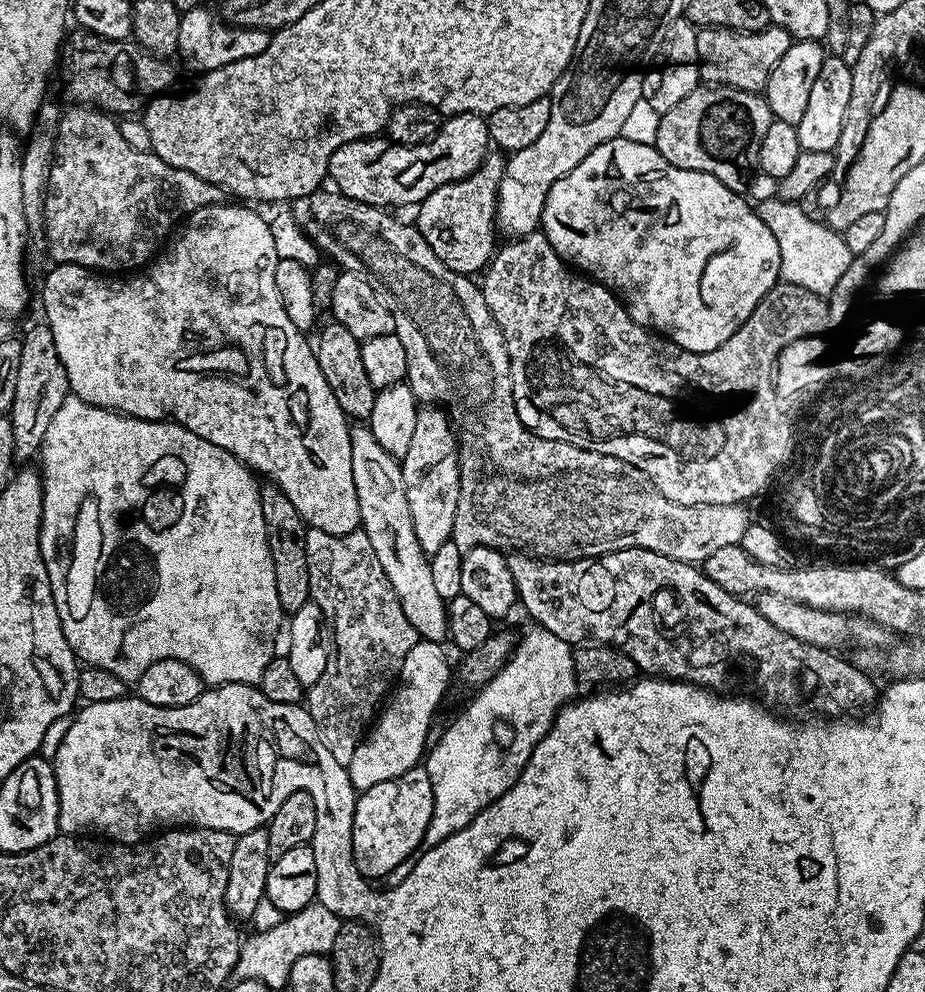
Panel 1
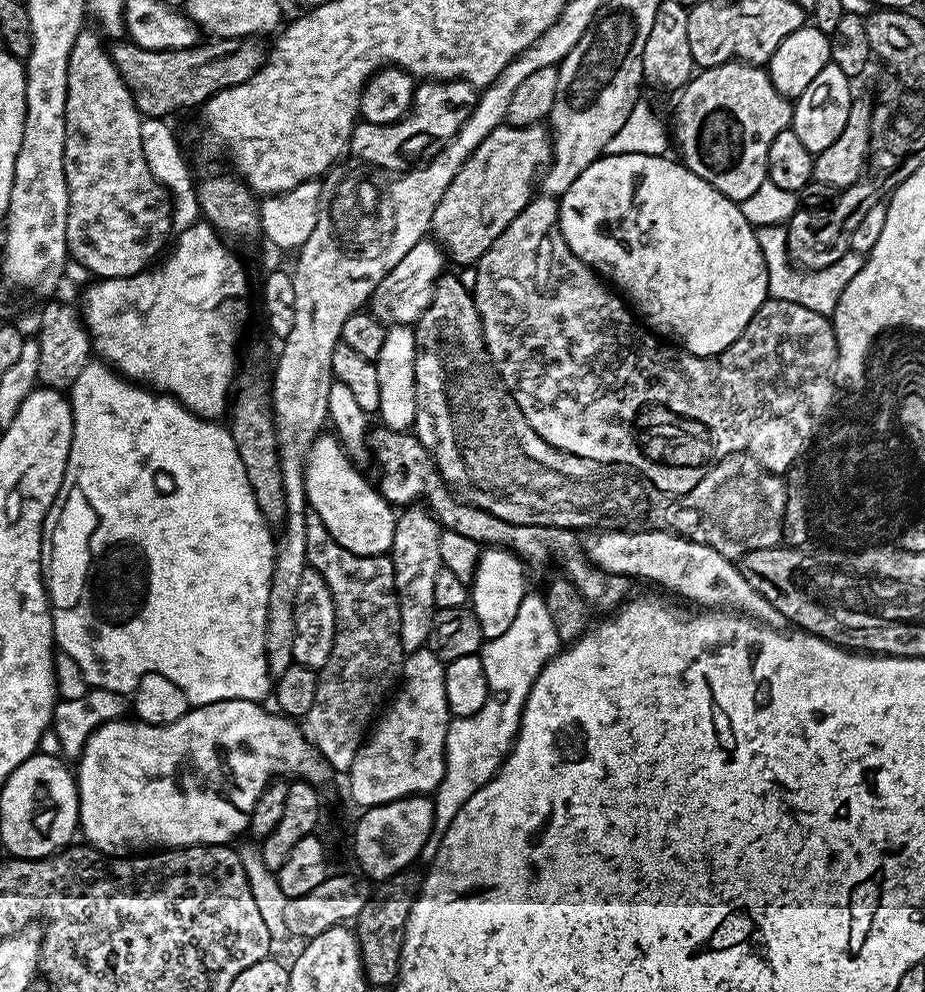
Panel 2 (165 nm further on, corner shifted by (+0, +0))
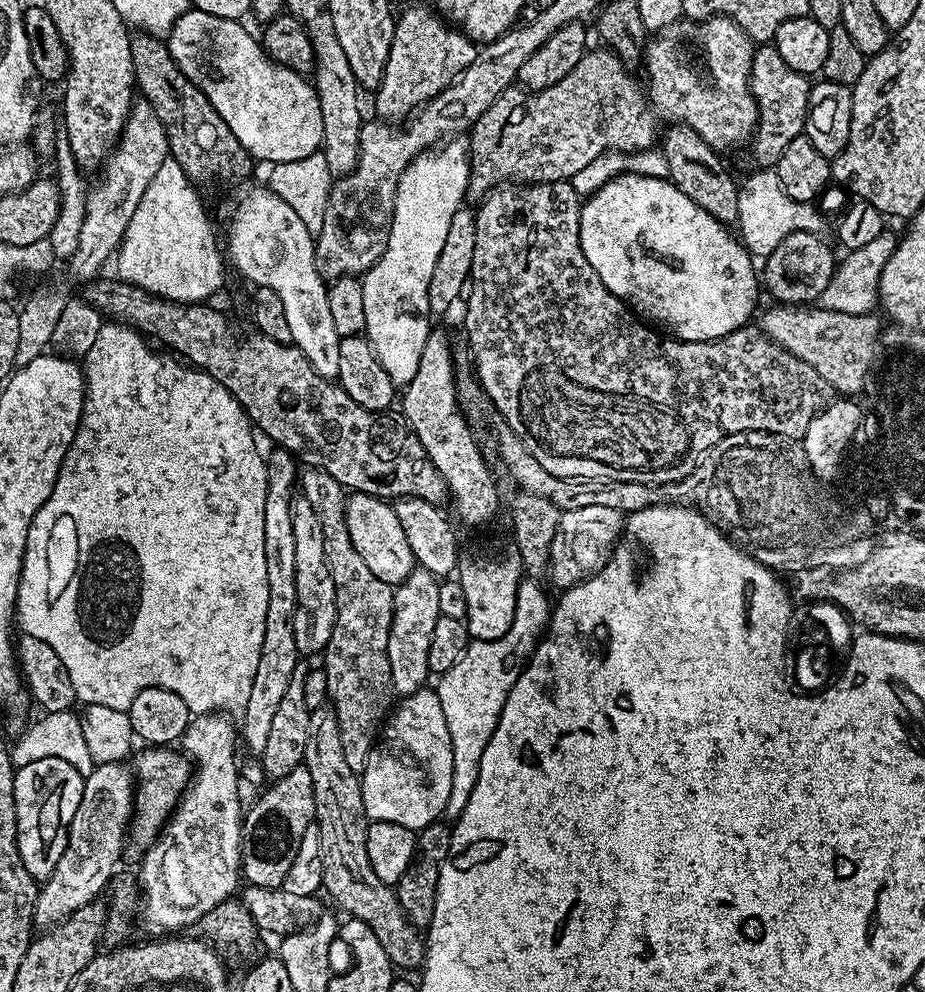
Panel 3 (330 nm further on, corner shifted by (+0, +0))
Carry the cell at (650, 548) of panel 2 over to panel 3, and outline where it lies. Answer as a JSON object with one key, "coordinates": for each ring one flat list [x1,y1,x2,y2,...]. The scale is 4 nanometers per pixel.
{"coordinates":[[582,504,579,508,567,509,558,522,558,530,554,534,554,542,548,559,547,575,552,576,560,590,581,584,589,576,593,576,613,554,624,531,625,513,614,510,610,506,594,506]]}

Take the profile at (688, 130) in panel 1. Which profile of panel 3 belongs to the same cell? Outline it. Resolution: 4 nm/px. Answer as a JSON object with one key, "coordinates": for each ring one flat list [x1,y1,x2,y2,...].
{"coordinates":[[764,42,752,53,752,69,748,79,756,106,760,109,758,127,751,141,750,149,756,155,761,169,771,169,782,158,782,150,794,142,794,138,804,135,804,123,808,117,808,103,812,93,809,77,798,70,790,70,778,54,775,43]]}

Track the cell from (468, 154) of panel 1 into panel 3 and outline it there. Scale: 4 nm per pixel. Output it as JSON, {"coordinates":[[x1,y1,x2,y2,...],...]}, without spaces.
{"coordinates":[[431,7,408,8,396,16,394,42,379,88,375,89,375,115,385,122,404,122,421,106,442,94,474,62,478,48]]}

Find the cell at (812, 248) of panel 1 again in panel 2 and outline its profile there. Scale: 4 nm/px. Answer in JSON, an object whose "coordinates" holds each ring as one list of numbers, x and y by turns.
{"coordinates":[[778,224,762,225,756,228,756,237,758,246,762,250,762,258,766,262,769,297,782,302,798,302,798,306,806,306,823,316,831,317,842,298,842,290,850,286,854,274,858,274,858,270,862,270,864,265,864,256,849,250,839,258,838,262,824,269,801,270,788,256,787,227]]}

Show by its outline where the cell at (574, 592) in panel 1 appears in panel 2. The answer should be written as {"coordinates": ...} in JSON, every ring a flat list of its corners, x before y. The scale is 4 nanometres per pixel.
{"coordinates":[[383,426,373,427,368,433,367,447,370,452,372,448,372,456,377,460,376,468,380,471,378,491,389,504,412,506,417,502,423,502,428,511,439,520,441,529,462,534,465,538,470,538,470,542,481,546,506,548,518,555,525,565,544,564,547,560,557,560,564,567,561,568,563,575,571,580,572,585,584,597,584,603,593,609,601,608,604,614,619,609,629,599,629,577,615,576,589,564,588,557,582,551,581,541,573,529,506,522,502,518,494,518,494,514,478,506,461,500,445,484,432,456,411,431,399,432]]}

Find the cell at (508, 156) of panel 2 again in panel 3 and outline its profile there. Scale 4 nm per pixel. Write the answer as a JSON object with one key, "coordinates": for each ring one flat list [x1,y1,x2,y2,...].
{"coordinates":[[711,16,708,20,698,21,681,18,647,45,646,68,648,64,648,72,652,75,653,109,648,105,643,90,636,85,632,77,635,75,625,68,616,53,607,47,599,47,585,52,578,66,574,66,562,82,541,92,529,92,513,86,496,99,494,106,490,106,482,118,476,120,470,129,471,176,468,191,473,197,483,197,505,182,549,184,559,180,571,181,572,176,590,166,594,158,613,150,620,154,644,152,658,140,656,112,662,119,668,120,664,122,684,124,694,130,721,154,727,153,727,148,747,145,753,139,760,118,760,109,756,106,748,81,754,44,728,16]]}

